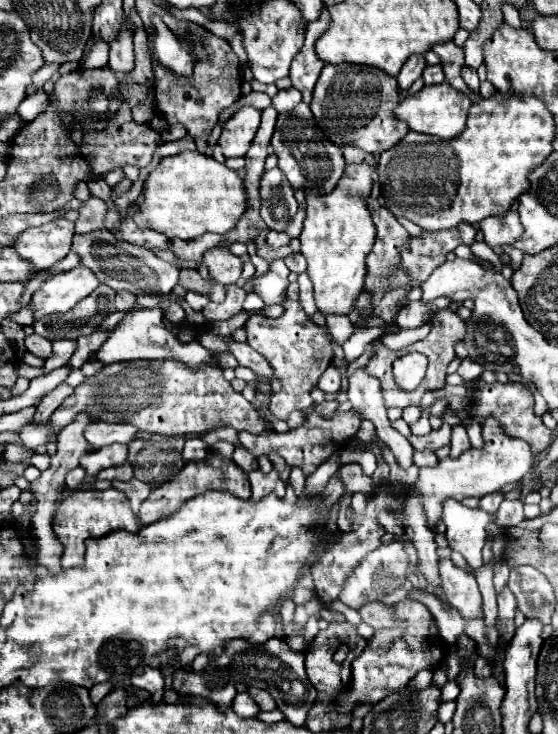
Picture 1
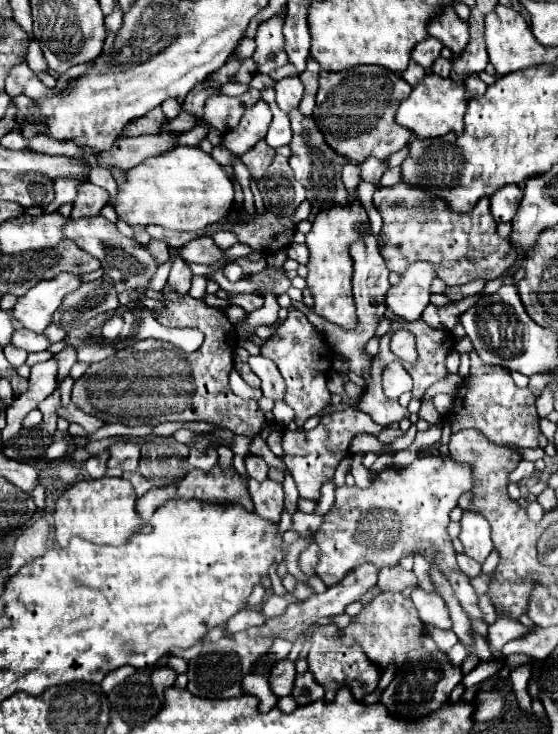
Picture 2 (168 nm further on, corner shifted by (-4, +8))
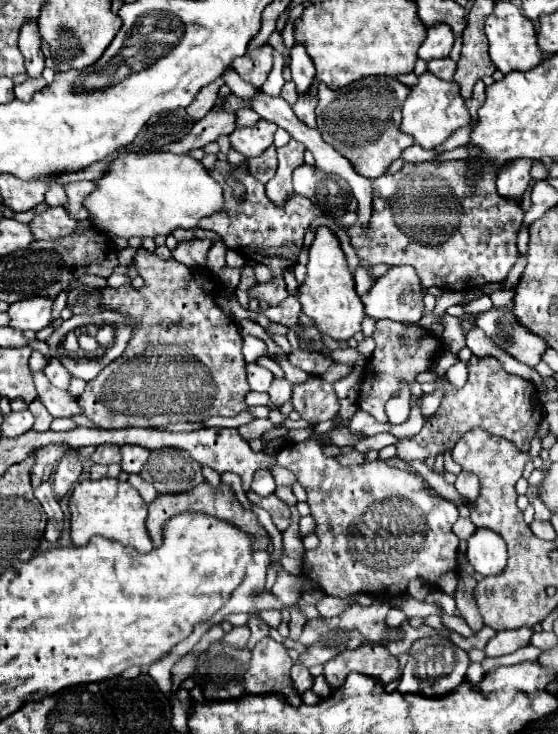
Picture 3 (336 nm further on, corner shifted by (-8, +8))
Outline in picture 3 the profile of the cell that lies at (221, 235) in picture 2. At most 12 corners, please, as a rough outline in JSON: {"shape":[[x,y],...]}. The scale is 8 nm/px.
{"shape":[[217,240],[207,256],[207,268],[219,272],[225,266],[227,246]]}

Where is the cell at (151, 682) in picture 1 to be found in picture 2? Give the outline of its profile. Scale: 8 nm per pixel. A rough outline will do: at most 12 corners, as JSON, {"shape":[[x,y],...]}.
{"shape":[[159,668],[151,674],[153,688],[163,692],[175,684],[177,674],[171,668]]}

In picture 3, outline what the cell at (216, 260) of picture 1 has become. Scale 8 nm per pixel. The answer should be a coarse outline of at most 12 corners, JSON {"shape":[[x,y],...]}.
{"shape":[[211,240],[179,242],[173,258],[189,268],[203,268]]}

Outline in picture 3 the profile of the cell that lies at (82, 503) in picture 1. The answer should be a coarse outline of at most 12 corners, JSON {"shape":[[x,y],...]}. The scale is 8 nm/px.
{"shape":[[117,478],[71,494],[73,546],[91,536],[143,554],[153,548],[147,504]]}

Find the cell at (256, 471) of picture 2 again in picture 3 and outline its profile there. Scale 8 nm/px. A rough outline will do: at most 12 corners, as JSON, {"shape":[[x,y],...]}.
{"shape":[[269,470],[255,472],[251,490],[259,496],[275,492]]}

